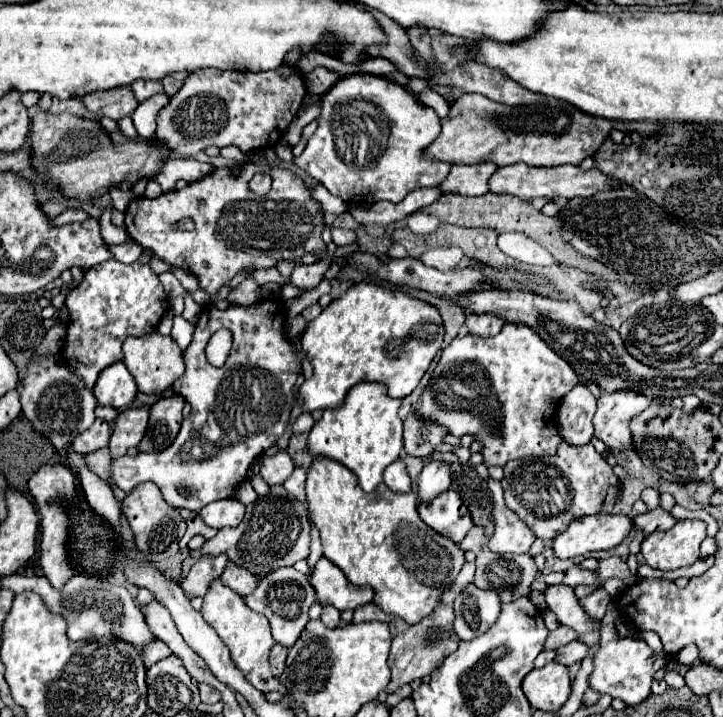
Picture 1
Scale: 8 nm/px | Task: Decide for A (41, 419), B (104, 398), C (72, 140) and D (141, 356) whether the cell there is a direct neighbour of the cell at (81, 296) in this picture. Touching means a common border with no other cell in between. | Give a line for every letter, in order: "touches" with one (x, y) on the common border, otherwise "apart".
A: touches (74, 371)
B: touches (102, 370)
C: apart
D: touches (132, 336)

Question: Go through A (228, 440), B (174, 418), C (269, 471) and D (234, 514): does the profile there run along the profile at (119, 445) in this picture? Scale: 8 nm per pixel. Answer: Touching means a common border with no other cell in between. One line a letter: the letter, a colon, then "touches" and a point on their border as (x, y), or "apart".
A: touches (119, 456)
B: touches (146, 427)
C: apart
D: apart

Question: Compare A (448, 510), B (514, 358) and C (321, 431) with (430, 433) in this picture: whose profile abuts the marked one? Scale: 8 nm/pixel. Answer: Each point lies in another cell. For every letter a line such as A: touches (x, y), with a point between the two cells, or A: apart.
A: apart
B: touches (430, 421)
C: touches (402, 435)

